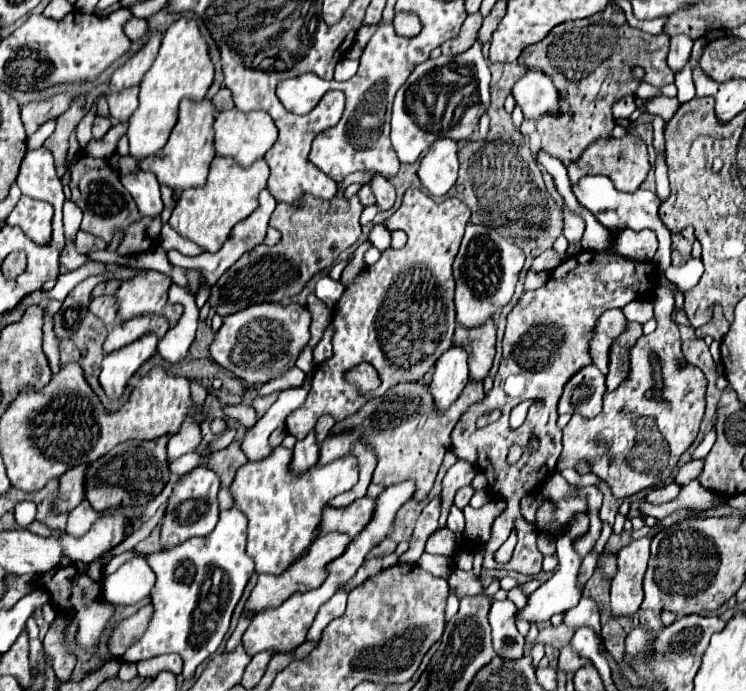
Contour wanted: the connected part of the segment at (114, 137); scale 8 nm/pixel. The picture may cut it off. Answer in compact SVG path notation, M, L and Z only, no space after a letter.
M119 123L110 128L102 139L92 139L85 148L85 153L94 158L109 158L117 149L119 139L126 133L128 123Z

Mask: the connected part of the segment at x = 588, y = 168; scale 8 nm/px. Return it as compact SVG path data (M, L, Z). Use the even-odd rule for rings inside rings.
M626 134L624 138L598 138L592 146L588 146L582 152L582 156L576 162L568 164L570 182L576 182L586 174L602 174L602 176L608 176L614 182L616 190L622 190L622 192L638 190L648 170L650 170L650 162L648 162L646 144L634 134Z

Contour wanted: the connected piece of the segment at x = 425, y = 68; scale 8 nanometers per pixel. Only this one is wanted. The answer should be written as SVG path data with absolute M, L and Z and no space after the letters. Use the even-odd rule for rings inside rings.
M476 40L474 46L458 56L440 56L436 60L426 60L420 66L416 66L416 70L410 74L410 78L402 84L402 88L396 92L394 98L394 106L392 106L392 120L390 120L390 140L392 146L400 158L400 162L412 164L418 160L418 156L428 150L428 146L438 140L438 138L454 138L454 140L464 140L468 138L480 116L486 112L486 108L490 106L490 70L488 64L482 56L482 44ZM454 80L466 80L466 84L462 88L456 88Z

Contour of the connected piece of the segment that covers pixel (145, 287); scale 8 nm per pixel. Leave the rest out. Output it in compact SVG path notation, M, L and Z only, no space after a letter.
M142 270L134 278L122 282L116 292L118 320L130 320L142 314L162 314L170 326L176 326L182 316L180 304L168 302L168 288L172 280L154 270Z

